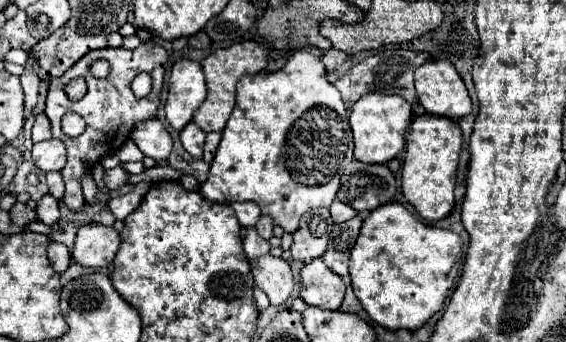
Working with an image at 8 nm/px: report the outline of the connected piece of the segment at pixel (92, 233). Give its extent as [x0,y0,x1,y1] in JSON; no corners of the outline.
[72,225,120,267]

